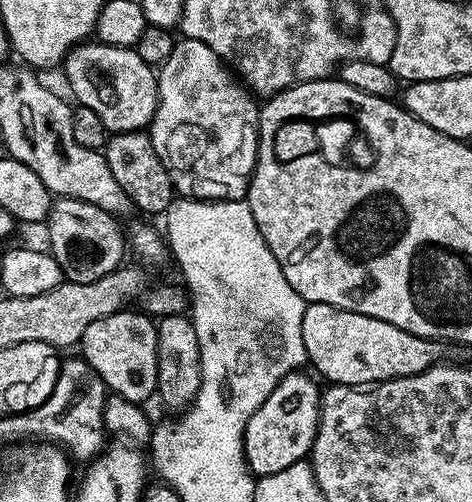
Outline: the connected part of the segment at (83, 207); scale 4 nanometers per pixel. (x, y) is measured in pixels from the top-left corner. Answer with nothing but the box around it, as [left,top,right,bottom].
[45,197,129,282]

